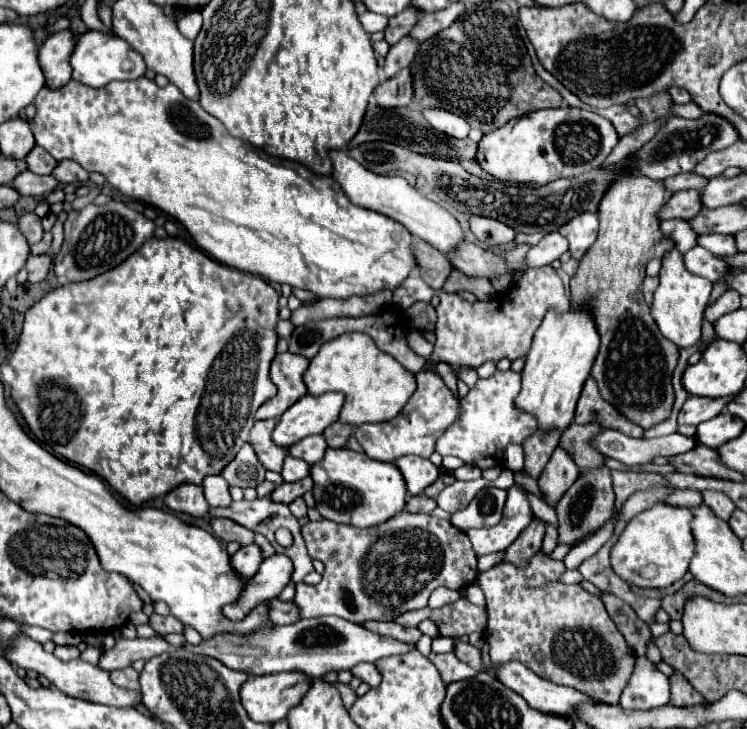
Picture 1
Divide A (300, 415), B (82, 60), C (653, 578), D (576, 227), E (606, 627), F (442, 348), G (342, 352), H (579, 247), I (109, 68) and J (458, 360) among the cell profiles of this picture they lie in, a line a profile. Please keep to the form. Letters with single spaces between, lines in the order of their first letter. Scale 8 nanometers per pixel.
A
B I
C
D H
E
F J
G

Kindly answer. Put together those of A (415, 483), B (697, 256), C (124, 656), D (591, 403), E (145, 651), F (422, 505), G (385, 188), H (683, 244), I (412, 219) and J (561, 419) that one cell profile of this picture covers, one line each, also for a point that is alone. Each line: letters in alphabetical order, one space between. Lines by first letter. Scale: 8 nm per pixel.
A
B
C E
D
F
G I
H
J

